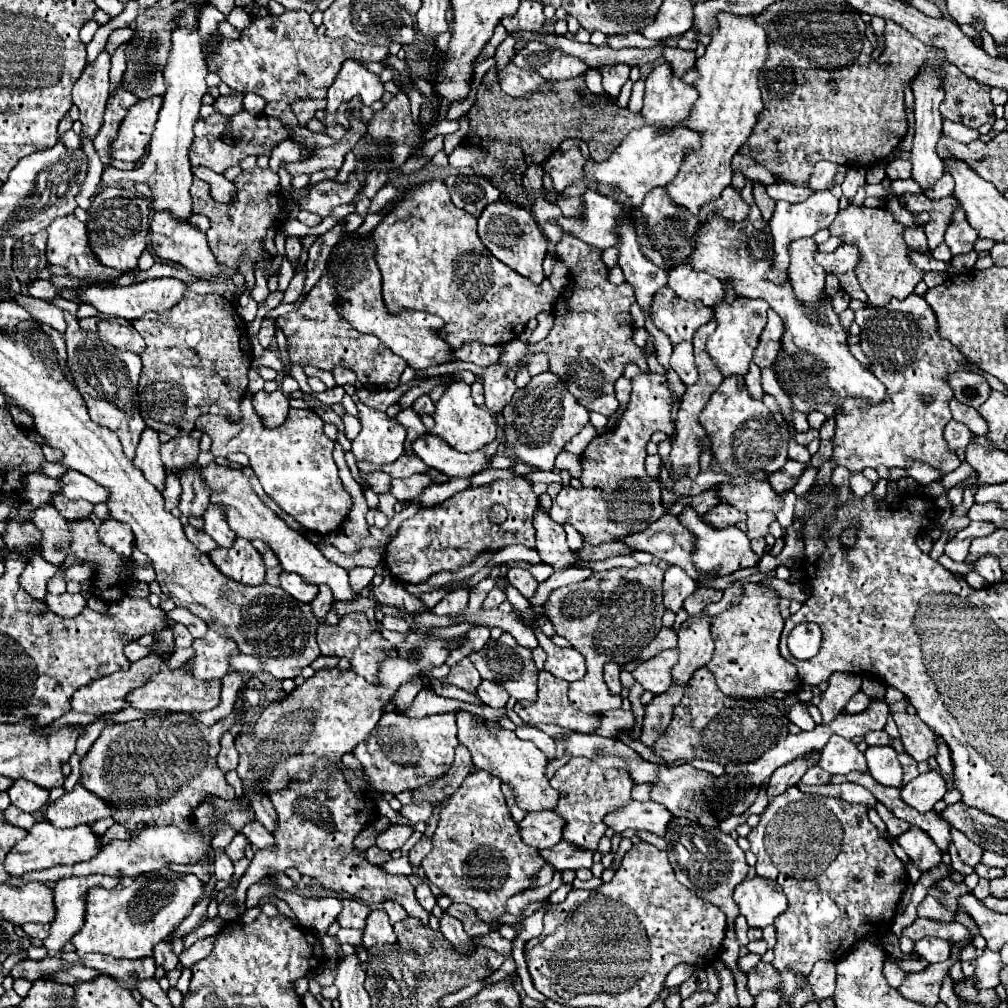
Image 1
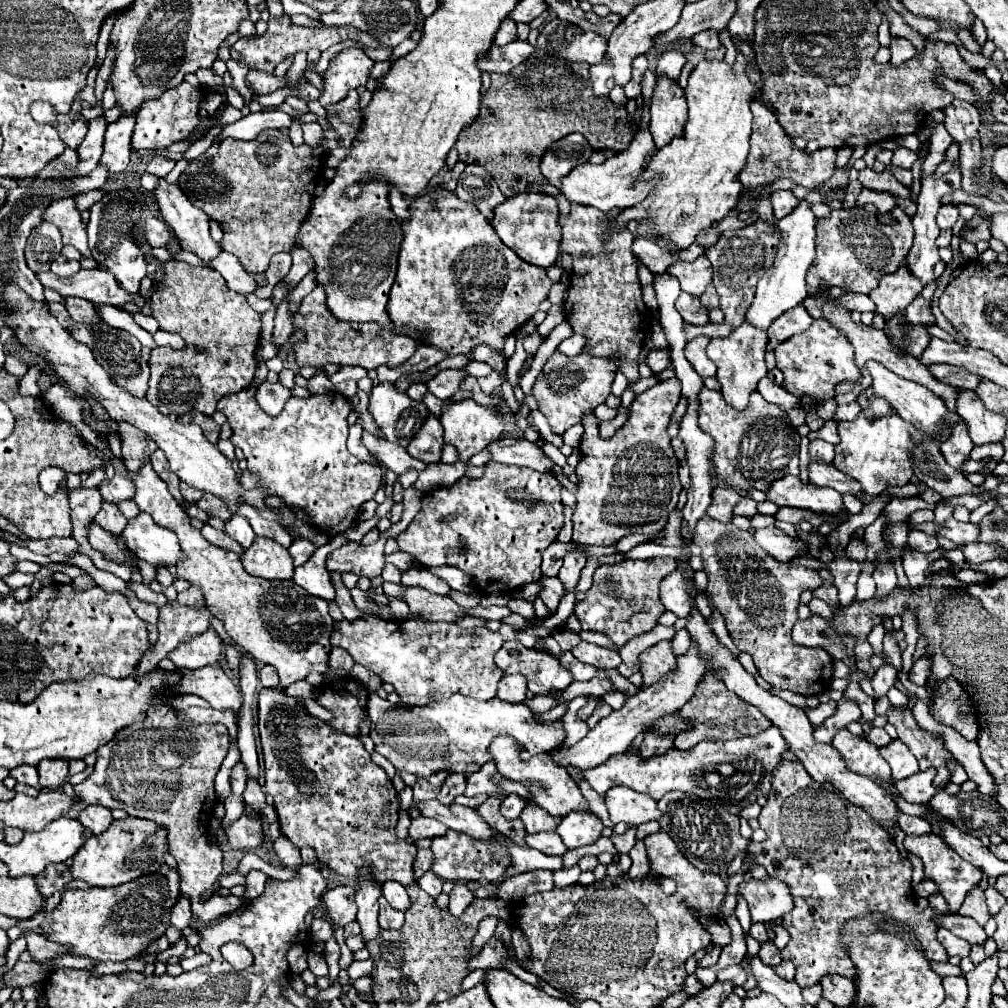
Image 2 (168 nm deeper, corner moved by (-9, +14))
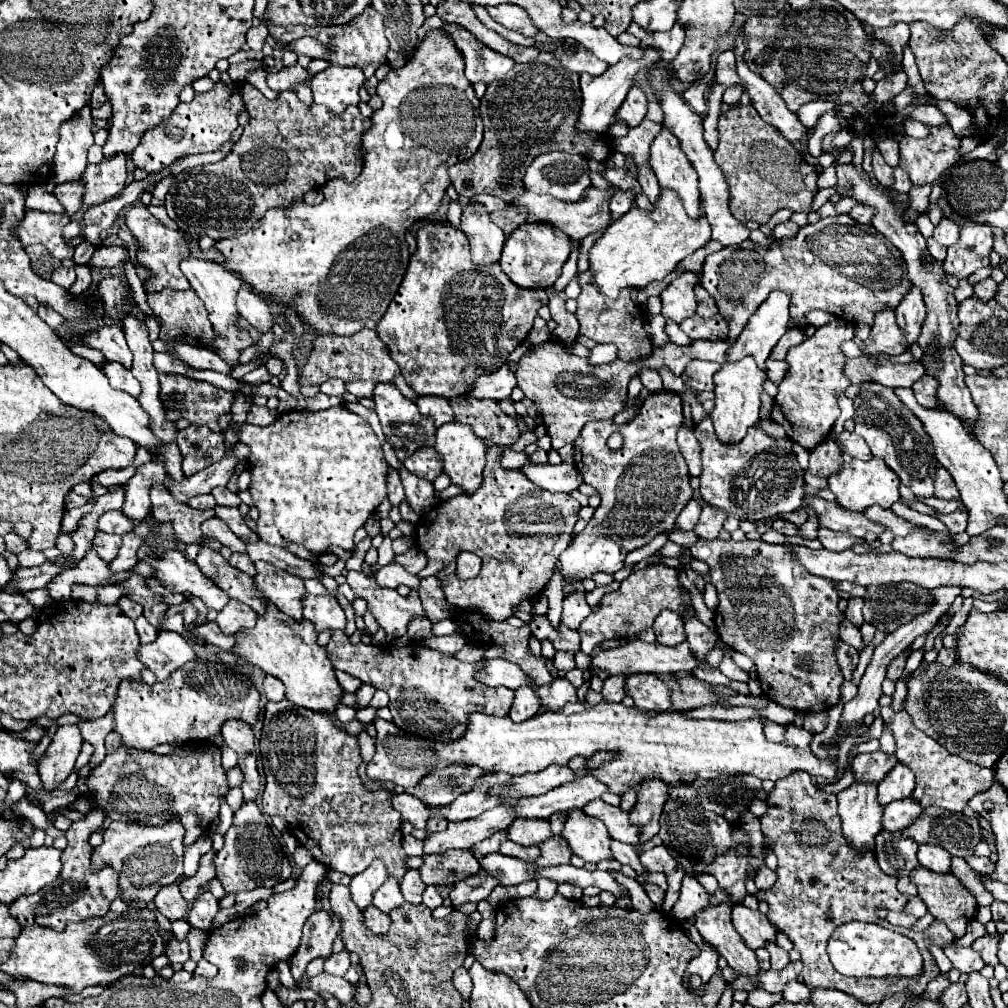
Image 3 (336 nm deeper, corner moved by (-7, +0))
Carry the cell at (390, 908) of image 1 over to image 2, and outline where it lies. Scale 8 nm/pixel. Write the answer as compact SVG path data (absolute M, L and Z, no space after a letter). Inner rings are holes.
M385 882L383 884L383 896L397 910L405 910L409 906L409 896L405 892L405 886L401 886L399 882Z

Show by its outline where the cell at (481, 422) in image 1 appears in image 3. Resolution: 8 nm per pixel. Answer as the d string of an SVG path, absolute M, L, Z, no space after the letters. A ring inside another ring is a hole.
M449 422L437 428L437 452L443 456L443 470L451 482L465 492L473 492L481 484L481 472L487 460L487 444L475 436L469 424Z

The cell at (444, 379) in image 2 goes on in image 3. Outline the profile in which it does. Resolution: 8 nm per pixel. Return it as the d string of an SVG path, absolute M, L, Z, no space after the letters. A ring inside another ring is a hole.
M501 366L499 370L491 372L491 374L477 376L465 394L467 396L475 396L475 398L503 400L503 398L509 398L511 390L515 386L517 386L515 374L507 366Z

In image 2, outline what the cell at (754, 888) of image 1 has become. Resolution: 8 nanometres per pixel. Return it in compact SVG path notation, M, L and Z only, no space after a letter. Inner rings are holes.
M755 878L741 882L739 894L749 906L751 922L771 922L793 910L793 898L789 894L789 888L775 878L767 878L765 882Z

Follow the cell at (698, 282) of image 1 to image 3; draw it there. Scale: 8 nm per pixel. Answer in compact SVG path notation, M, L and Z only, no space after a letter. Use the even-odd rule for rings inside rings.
M685 272L681 278L673 280L661 292L663 316L665 318L673 318L675 322L681 322L681 320L695 314L695 310L697 310L697 298L695 298L695 292L693 292L695 284L699 284L697 274Z

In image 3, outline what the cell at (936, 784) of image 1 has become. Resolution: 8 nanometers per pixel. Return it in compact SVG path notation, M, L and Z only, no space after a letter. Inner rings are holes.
M907 796L903 800L895 800L885 806L883 812L883 830L899 830L913 824L923 812L923 806L913 798Z

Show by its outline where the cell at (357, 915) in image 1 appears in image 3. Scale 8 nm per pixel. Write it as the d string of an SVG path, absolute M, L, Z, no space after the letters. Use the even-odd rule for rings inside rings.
M317 910L303 926L303 936L297 952L293 954L291 974L299 982L305 974L305 966L317 956L329 956L333 940L341 934L341 918L335 912Z

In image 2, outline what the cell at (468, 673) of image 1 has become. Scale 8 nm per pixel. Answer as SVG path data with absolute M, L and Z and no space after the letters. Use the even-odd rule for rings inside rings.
M361 618L353 622L335 622L331 644L347 650L357 664L375 672L383 682L393 684L405 706L427 706L429 702L449 698L451 694L463 694L483 702L493 700L497 696L497 682L503 676L493 662L493 656L503 642L518 640L525 647L533 648L537 636L550 637L552 632L553 629L545 627L515 632L508 624L501 624L499 632L491 632L487 628L463 630L457 624L419 620L409 622L407 630L407 626L397 620Z

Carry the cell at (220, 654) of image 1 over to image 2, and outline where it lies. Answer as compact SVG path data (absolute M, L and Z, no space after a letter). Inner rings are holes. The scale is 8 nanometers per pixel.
M207 630L201 636L191 638L189 642L181 642L181 646L177 646L177 650L169 652L169 660L177 666L177 668L203 668L203 666L213 666L217 664L221 654L221 640L217 636L215 630Z

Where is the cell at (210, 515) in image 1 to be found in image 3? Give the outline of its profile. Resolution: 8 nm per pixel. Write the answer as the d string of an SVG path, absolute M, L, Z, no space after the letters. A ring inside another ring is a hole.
M233 552L231 558L229 558L229 564L231 564L233 568L239 568L239 570L247 572L249 576L251 576L251 572L255 572L255 566L253 566L251 558L247 556L247 552Z

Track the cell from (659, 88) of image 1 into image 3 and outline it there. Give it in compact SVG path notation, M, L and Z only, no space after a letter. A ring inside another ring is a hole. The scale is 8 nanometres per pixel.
M665 126L651 142L649 162L655 176L659 178L659 186L673 188L683 200L685 212L697 218L699 216L699 188L697 188L695 168L683 154L679 140L671 134L671 130L667 132Z

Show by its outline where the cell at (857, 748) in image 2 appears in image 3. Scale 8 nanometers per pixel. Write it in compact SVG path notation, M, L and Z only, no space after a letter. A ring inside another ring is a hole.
M855 780L837 794L843 834L857 852L873 848L875 834L881 830L883 804L877 802L877 784Z

